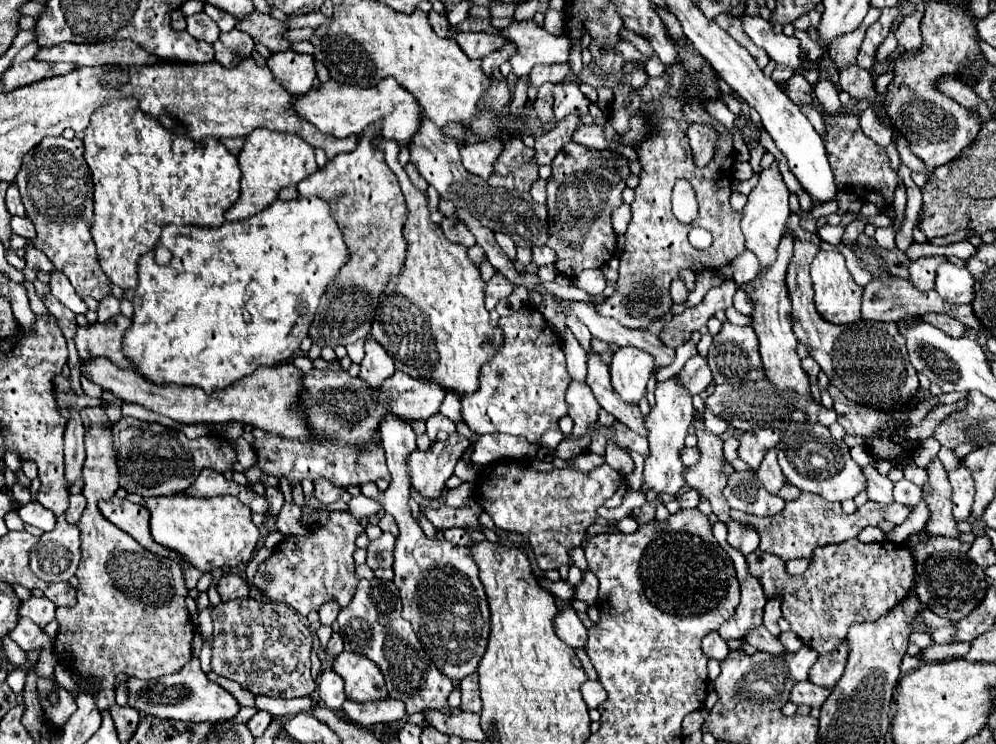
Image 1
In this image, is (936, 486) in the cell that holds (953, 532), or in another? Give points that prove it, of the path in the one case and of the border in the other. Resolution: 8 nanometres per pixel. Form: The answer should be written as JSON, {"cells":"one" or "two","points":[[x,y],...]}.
{"cells":"one","points":[[942,519]]}

